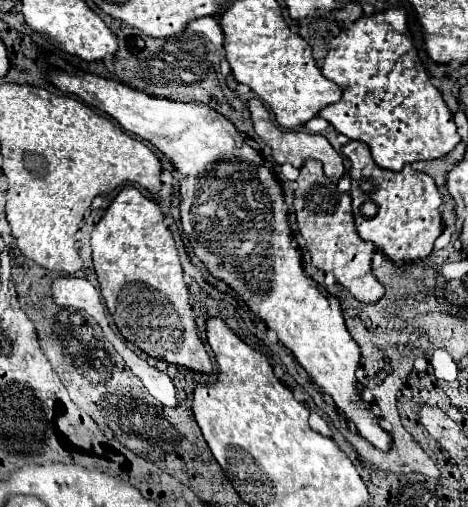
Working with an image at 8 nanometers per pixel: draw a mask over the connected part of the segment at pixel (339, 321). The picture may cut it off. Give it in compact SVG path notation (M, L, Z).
M63 71L51 73L55 87L67 93L79 95L89 105L101 109L119 121L119 125L139 135L141 139L153 143L169 161L175 165L175 171L183 177L181 185L181 229L187 233L193 243L195 255L207 265L213 277L223 279L235 293L257 313L269 329L277 331L279 343L283 343L299 361L299 365L313 377L313 381L333 397L335 405L343 415L357 425L357 431L379 449L389 449L389 435L379 427L377 417L371 413L369 405L361 401L359 391L355 389L355 371L359 367L359 345L351 339L341 305L337 297L325 297L319 285L309 279L301 265L301 253L291 245L291 231L287 225L285 201L281 199L281 185L275 179L275 173L269 169L265 159L247 143L247 135L239 133L231 121L213 111L205 103L175 103L169 99L149 97L143 91L131 89L119 81L103 79L97 75L69 75Z

